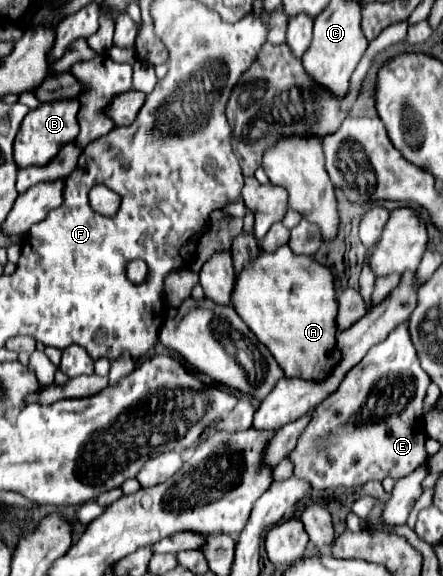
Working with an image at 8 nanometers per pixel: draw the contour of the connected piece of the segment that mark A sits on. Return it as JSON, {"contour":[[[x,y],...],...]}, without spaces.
{"contour":[[[282,245],[274,253],[260,253],[250,265],[242,269],[236,279],[236,289],[232,293],[232,305],[250,331],[272,351],[278,365],[284,369],[286,377],[302,377],[324,381],[332,373],[334,365],[340,361],[340,351],[336,349],[336,313],[338,301],[334,295],[334,277],[330,269],[320,265],[314,257],[296,255],[288,245]]]}

